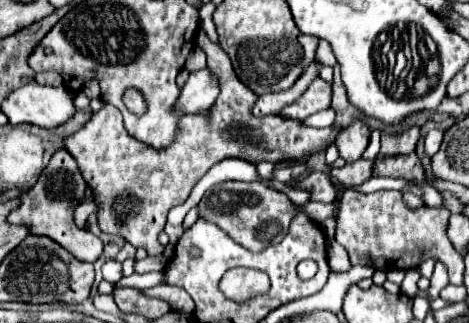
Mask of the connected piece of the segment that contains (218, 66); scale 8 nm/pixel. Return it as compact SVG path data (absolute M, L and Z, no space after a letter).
M202 28L196 32L196 44L206 52L208 68L218 76L222 88L212 106L210 122L194 114L184 116L174 144L164 150L154 150L132 138L124 128L120 110L108 104L100 112L94 112L76 134L64 140L64 148L76 158L84 180L96 194L96 202L100 204L100 228L108 234L122 236L134 248L144 248L150 256L160 256L164 252L158 234L164 230L170 208L182 204L190 196L194 184L222 158L244 158L252 164L260 160L270 160L274 164L298 160L324 150L338 134L334 126L316 130L302 126L298 120L284 120L282 116L254 118L250 110L258 96L236 78L228 54L224 54Z

